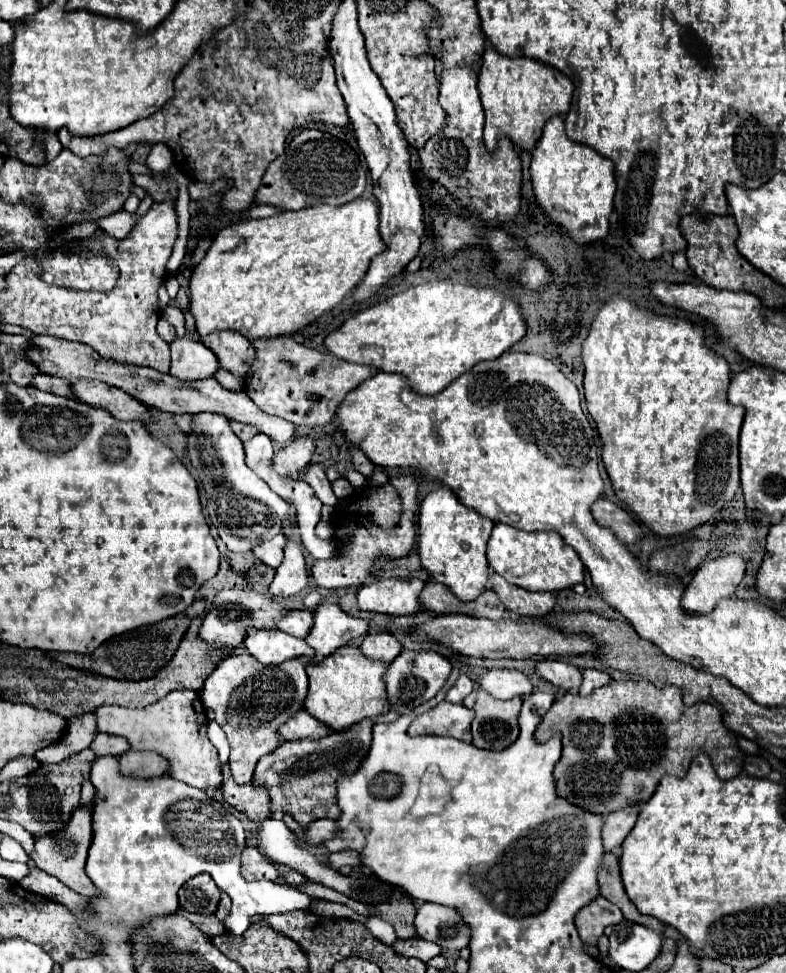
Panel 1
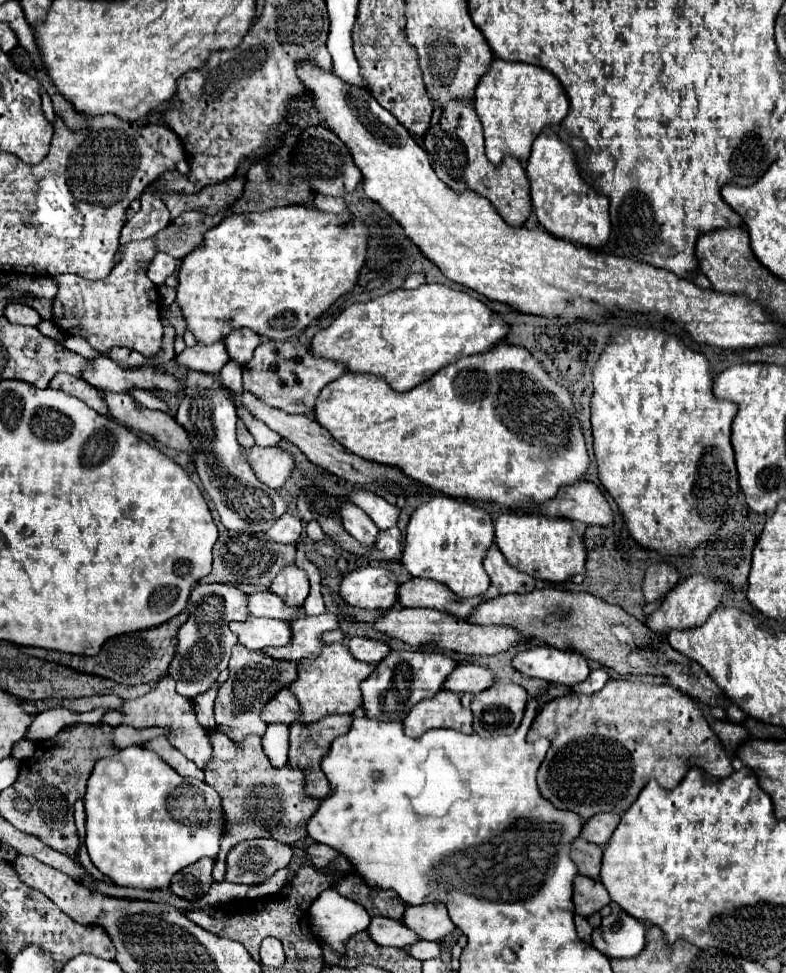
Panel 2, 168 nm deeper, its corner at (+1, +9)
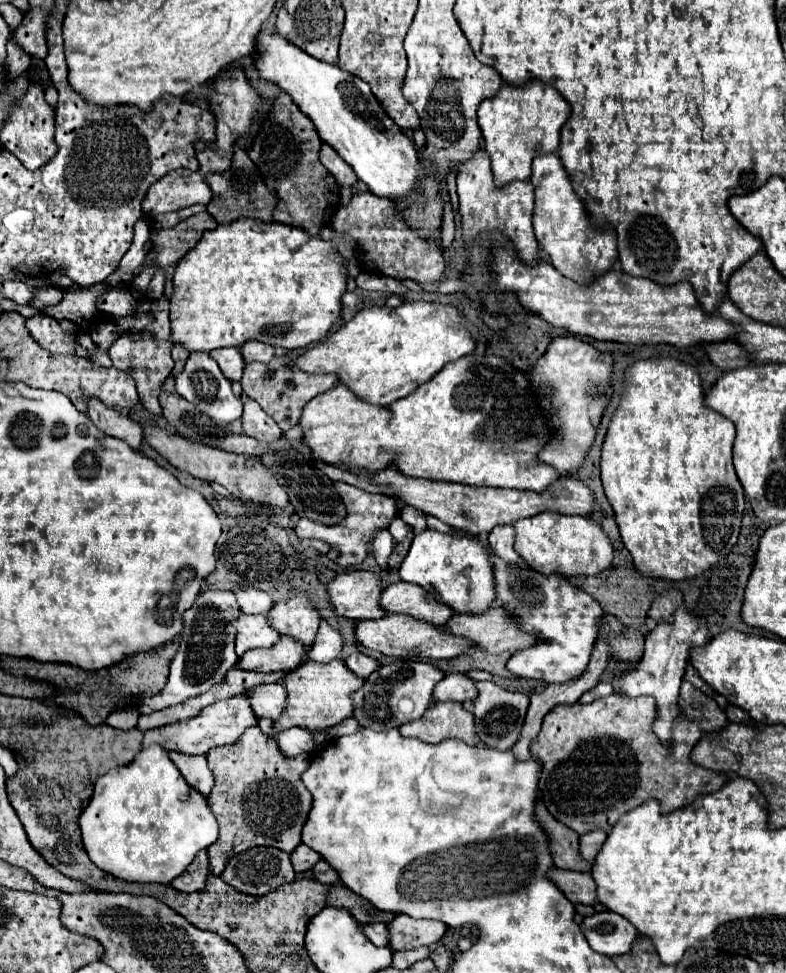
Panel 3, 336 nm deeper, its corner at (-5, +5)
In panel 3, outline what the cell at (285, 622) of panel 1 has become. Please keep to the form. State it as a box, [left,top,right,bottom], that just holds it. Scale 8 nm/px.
[231,585,273,615]

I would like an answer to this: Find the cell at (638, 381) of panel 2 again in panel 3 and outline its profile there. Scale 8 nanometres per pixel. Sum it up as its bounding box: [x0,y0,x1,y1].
[601,359,745,581]

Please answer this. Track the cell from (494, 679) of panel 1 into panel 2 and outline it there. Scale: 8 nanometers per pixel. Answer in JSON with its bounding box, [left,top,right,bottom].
[443,663,495,693]

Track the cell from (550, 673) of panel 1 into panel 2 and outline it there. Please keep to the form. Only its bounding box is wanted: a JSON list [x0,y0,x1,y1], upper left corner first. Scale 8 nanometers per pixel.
[513,645,587,687]

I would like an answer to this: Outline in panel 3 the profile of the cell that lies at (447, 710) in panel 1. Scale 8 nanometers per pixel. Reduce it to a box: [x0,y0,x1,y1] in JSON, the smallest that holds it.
[399,703,479,745]

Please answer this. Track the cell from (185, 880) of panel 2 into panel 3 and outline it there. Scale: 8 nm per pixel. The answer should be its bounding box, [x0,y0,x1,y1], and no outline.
[171,851,209,893]

